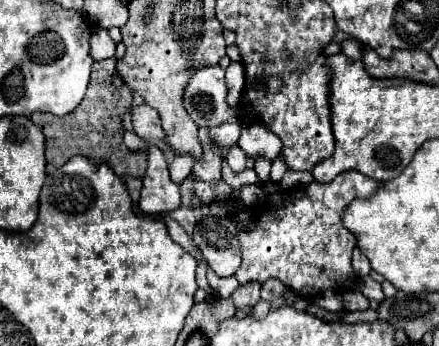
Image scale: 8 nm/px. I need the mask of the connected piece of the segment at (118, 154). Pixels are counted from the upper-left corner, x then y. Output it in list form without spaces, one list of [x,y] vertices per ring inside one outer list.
[[[103,59],[93,63],[91,83],[87,87],[87,95],[77,105],[77,109],[65,117],[55,117],[49,113],[33,113],[31,121],[43,131],[45,135],[45,157],[47,163],[53,167],[61,167],[73,155],[87,155],[93,159],[105,159],[111,169],[119,175],[143,177],[147,157],[143,153],[135,153],[123,145],[123,115],[129,111],[129,101],[133,101],[133,89],[121,85],[119,89],[113,85],[115,73],[115,59]]]

